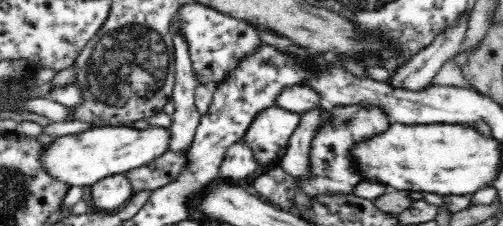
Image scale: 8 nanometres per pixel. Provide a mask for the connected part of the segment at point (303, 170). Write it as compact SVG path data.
M319 106L319 108L301 113L299 126L295 128L286 146L287 150L280 158L279 166L296 180L301 180L309 174L311 140L319 128L321 109L323 108Z

